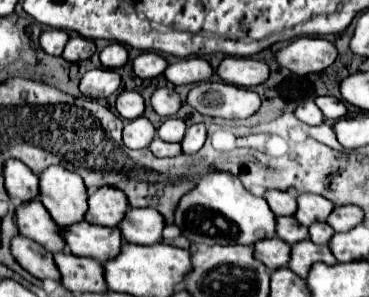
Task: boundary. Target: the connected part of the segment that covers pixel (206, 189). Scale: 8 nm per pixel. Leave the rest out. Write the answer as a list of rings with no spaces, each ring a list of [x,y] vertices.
[[[230,173],[202,175],[198,187],[180,199],[174,223],[186,239],[204,245],[254,245],[256,241],[276,237],[276,215],[272,215],[266,199],[252,195],[240,179]]]

